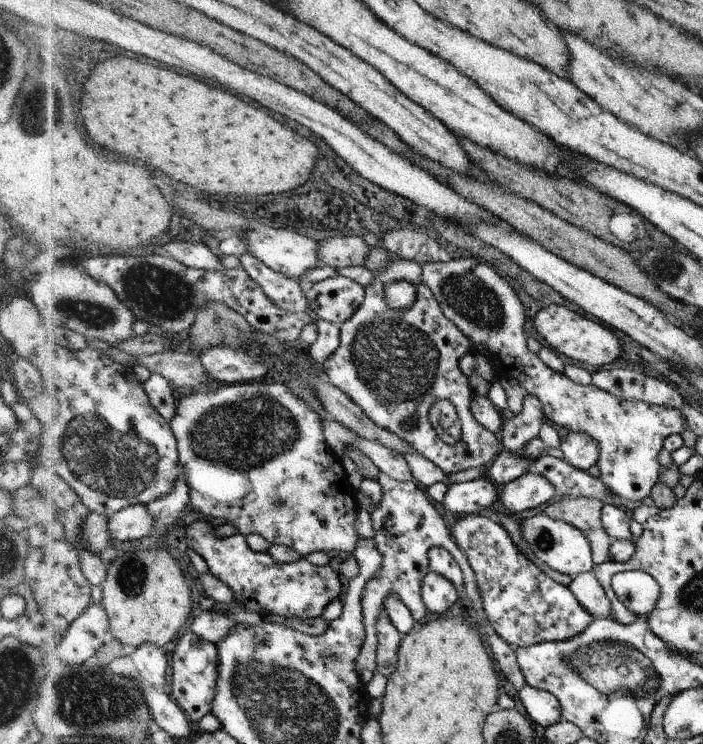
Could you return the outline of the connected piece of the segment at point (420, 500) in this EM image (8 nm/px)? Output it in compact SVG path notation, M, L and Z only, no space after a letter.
M382 472L378 474L376 479L381 486L382 498L376 511L372 512L371 515L372 526L374 526L374 542L378 546L378 552L382 552L382 570L378 572L378 576L374 576L374 580L366 584L365 595L362 596L362 623L366 626L366 646L362 644L360 652L354 660L356 672L366 683L370 682L374 674L377 673L378 637L376 622L378 622L378 614L382 610L386 610L386 606L384 606L386 596L396 594L400 598L400 602L408 608L417 625L426 616L427 608L422 602L421 584L429 571L428 551L432 546L442 546L456 558L465 580L465 604L469 613L478 618L482 617L483 608L474 570L466 560L466 555L458 548L456 543L452 542L451 532L434 507L434 501L429 498L429 495L426 495L424 490L420 490L413 481L394 480L394 478L390 478Z

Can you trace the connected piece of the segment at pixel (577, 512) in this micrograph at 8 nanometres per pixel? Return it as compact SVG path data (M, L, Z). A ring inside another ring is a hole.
M580 496L578 498L563 497L559 502L550 504L543 511L554 520L568 522L584 532L592 545L595 565L610 559L612 538L606 534L602 526L601 513L604 504L597 498Z

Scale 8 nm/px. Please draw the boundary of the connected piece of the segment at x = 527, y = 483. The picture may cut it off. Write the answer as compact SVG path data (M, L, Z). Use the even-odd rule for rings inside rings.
M526 473L499 488L499 503L504 504L508 512L518 514L534 510L546 504L555 494L554 486L542 474Z

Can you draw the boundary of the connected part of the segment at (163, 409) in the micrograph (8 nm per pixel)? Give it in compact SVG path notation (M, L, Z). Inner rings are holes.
M152 374L145 383L146 390L150 395L152 404L166 417L166 420L172 422L178 414L180 397L178 392L174 391L174 384L161 374Z

